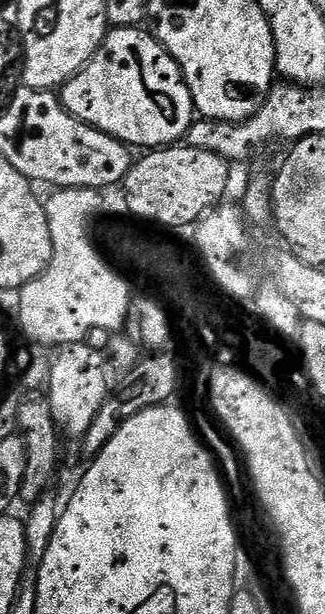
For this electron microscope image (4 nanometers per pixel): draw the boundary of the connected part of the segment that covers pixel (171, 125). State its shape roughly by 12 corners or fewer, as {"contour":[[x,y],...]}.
{"contour":[[111,27],[60,99],[135,149],[177,145],[196,113],[149,31]]}

